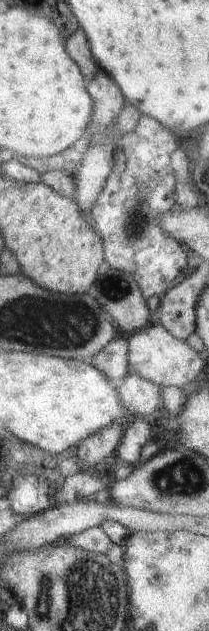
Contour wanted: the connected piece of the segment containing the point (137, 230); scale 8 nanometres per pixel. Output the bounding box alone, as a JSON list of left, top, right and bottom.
[89,115,187,300]

